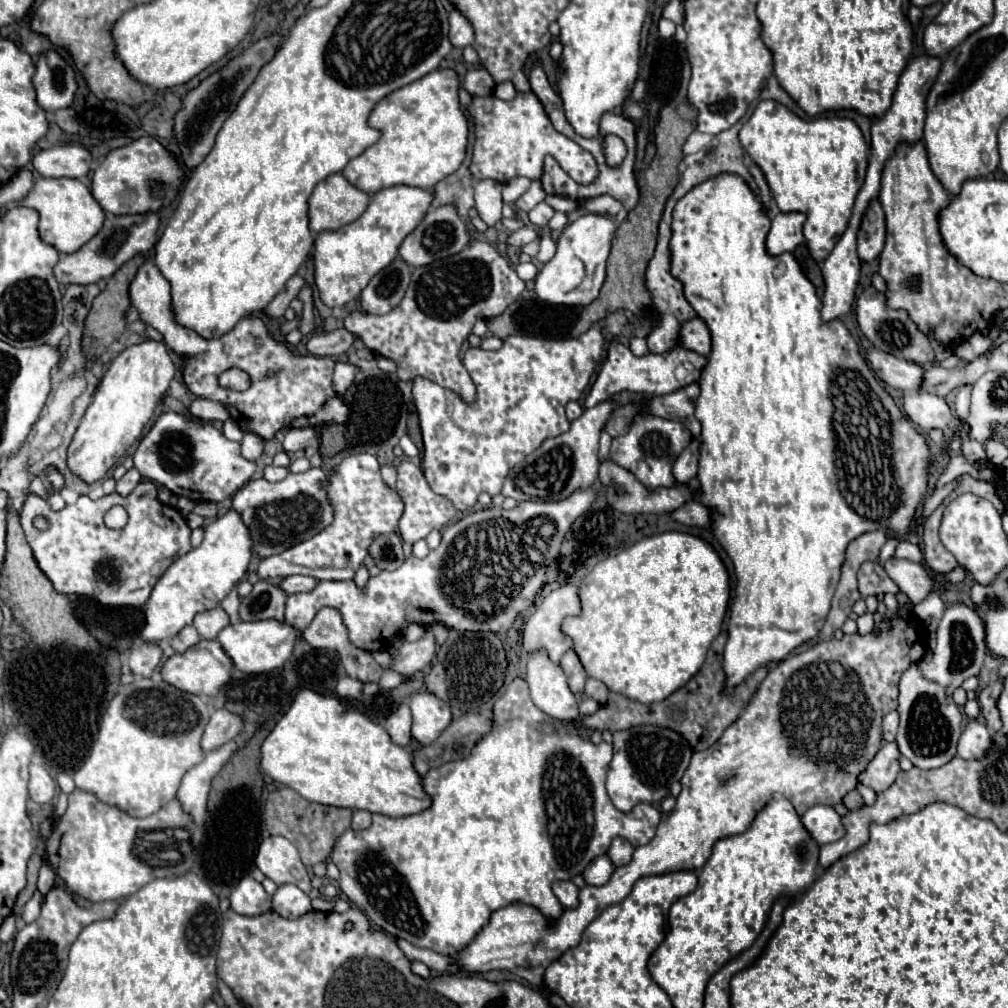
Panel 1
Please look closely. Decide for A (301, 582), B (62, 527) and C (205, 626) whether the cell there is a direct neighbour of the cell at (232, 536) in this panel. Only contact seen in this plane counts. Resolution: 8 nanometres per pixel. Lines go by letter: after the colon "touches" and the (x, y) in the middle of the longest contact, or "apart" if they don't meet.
A: apart
B: touches (149, 595)
C: touches (204, 611)

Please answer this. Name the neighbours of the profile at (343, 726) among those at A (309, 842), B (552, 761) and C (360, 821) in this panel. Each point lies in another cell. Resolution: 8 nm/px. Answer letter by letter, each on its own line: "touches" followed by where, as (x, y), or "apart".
A: touches (316, 802)
B: touches (414, 813)
C: touches (365, 810)

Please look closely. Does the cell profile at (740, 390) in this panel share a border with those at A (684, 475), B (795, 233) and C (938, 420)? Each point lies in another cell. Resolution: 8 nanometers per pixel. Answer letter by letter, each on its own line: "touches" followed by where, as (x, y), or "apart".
A: touches (699, 456)
B: touches (765, 244)
C: touches (912, 423)

